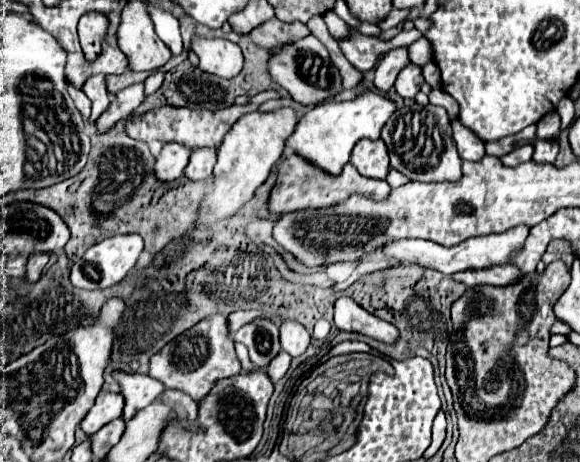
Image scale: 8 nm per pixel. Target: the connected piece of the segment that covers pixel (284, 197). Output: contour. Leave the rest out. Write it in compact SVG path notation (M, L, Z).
M291 155L285 159L285 163L279 169L279 181L277 187L271 191L269 197L269 209L273 213L289 213L289 211L305 211L305 209L325 209L335 207L349 199L351 195L369 197L373 201L385 201L391 193L391 187L383 179L369 179L359 175L359 171L347 163L339 175L331 175L317 167L315 163L303 159L301 155Z

